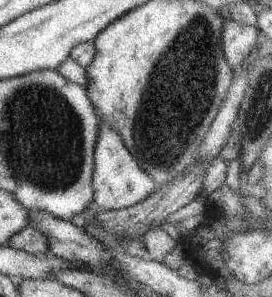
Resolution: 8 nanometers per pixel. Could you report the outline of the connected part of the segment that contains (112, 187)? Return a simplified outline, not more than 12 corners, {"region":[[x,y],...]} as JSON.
{"region":[[99,122],[92,186],[102,210],[151,197],[157,184]]}

